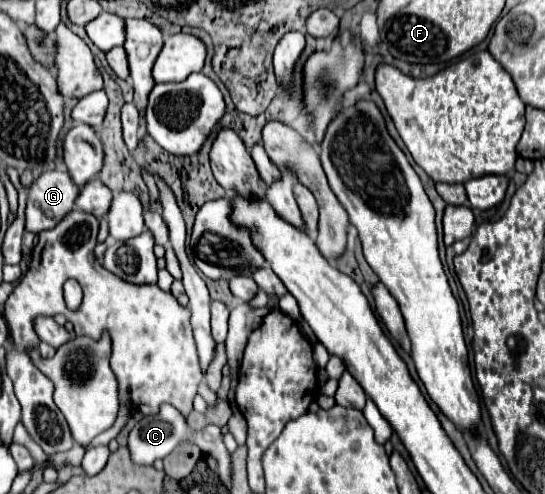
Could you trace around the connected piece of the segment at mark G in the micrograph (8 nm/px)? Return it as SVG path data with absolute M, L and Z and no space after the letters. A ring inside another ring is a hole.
M54 170L42 172L36 184L30 186L26 204L26 230L42 232L54 228L60 218L74 210L74 198L78 198L78 186L68 172Z

